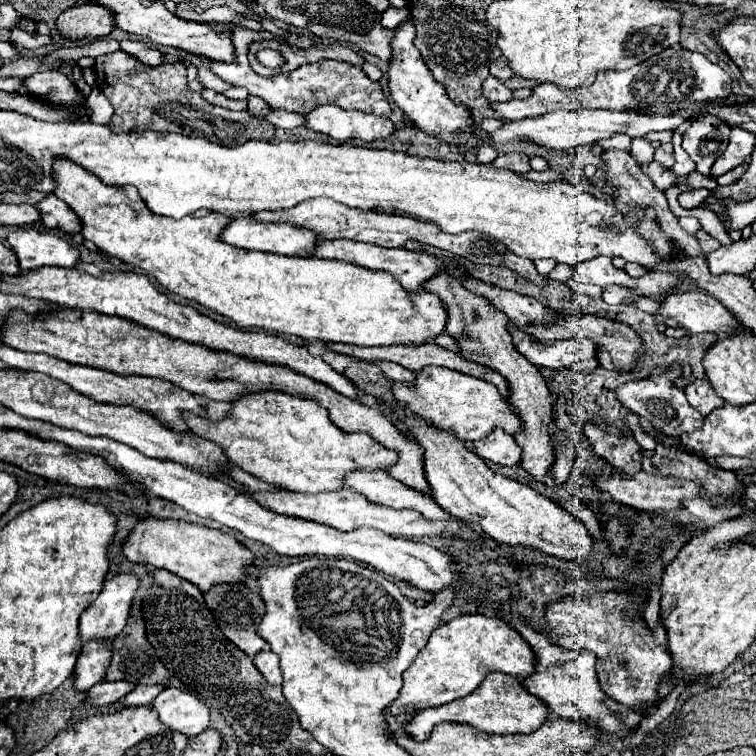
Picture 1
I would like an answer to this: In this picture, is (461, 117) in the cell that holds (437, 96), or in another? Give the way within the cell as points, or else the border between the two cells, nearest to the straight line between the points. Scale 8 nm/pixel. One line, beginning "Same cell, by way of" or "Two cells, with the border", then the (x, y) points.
Same cell, by way of (450, 108)

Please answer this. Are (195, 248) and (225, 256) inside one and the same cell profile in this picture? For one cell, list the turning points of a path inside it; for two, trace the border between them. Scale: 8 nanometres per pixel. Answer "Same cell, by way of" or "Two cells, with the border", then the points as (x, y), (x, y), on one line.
Same cell, by way of (210, 248)

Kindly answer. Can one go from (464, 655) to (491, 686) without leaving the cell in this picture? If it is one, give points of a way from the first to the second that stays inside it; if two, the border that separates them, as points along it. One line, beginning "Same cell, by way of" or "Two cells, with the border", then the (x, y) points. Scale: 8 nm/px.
Two cells, with the border (413, 712), (442, 706), (453, 702), (453, 700), (464, 698), (471, 694), (471, 692), (474, 692), (490, 673), (496, 671), (512, 674), (522, 681)

